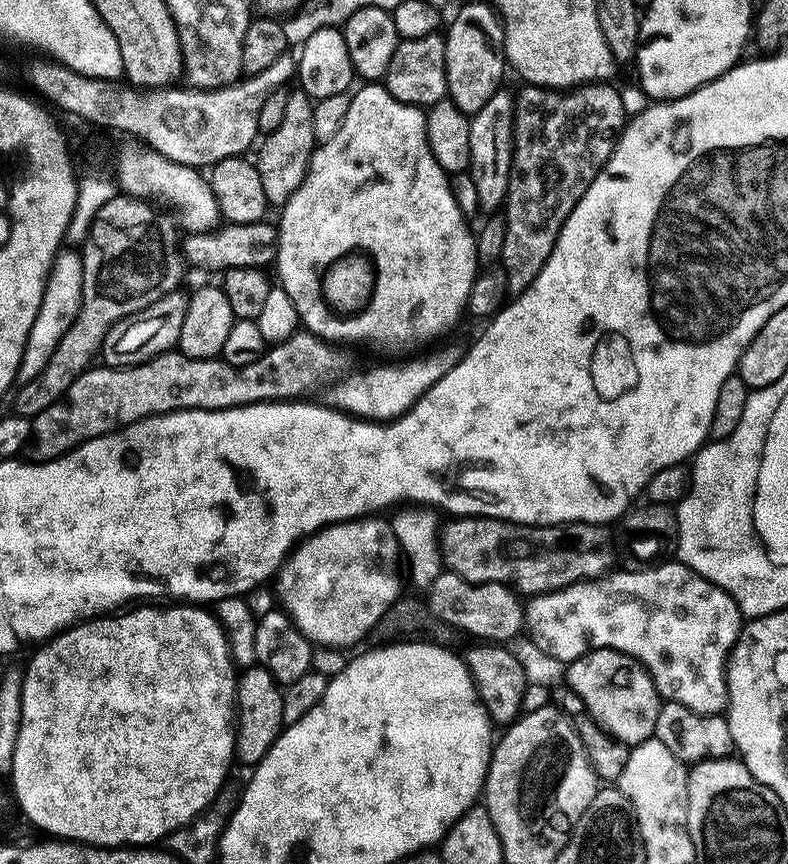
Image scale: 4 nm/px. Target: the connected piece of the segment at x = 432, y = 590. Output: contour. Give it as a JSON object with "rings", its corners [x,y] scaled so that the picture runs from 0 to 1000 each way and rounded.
{"rings":[[[572,660],[560,661],[558,667],[551,669],[551,674],[541,683],[541,698],[549,713],[555,713],[557,718],[585,733],[595,731],[596,735],[604,736],[599,738],[609,743],[650,743],[645,741],[652,740],[659,731],[661,735],[666,730],[666,700],[662,694],[660,699],[659,693],[661,694],[661,691],[641,676],[603,676]]]}

